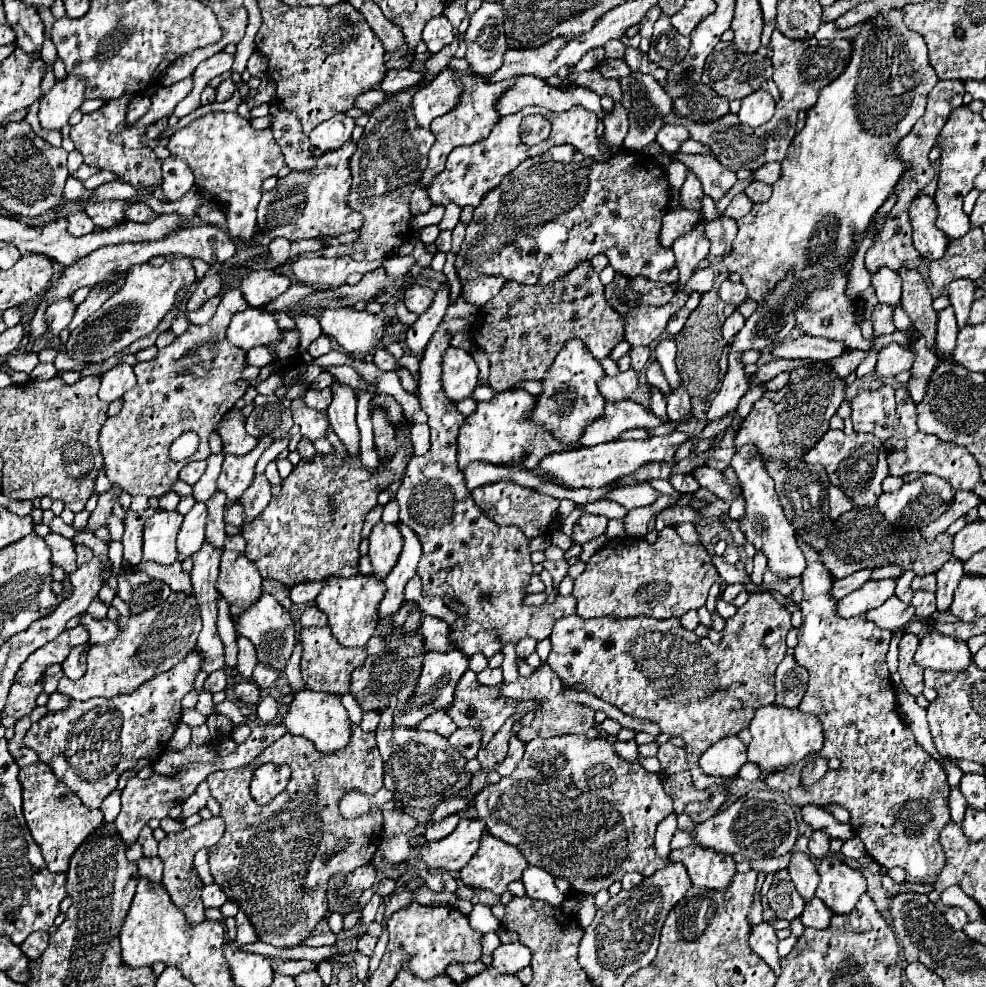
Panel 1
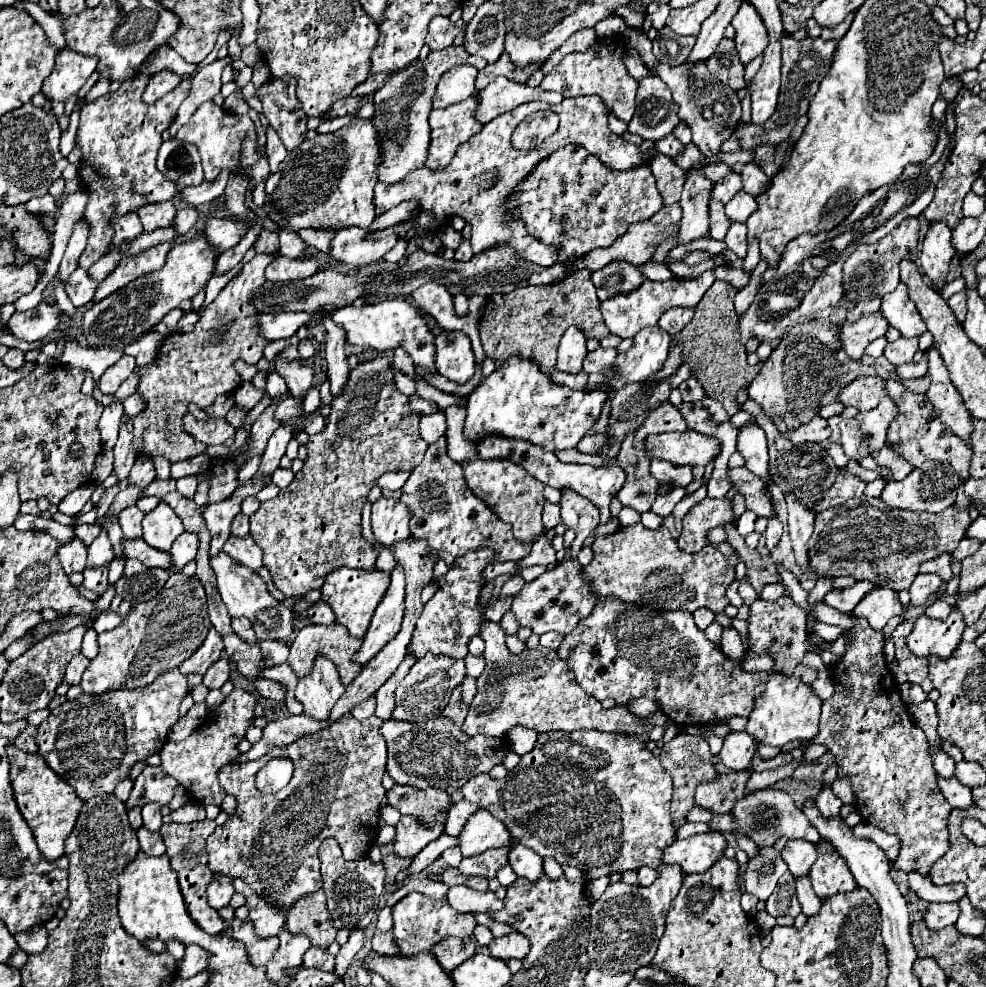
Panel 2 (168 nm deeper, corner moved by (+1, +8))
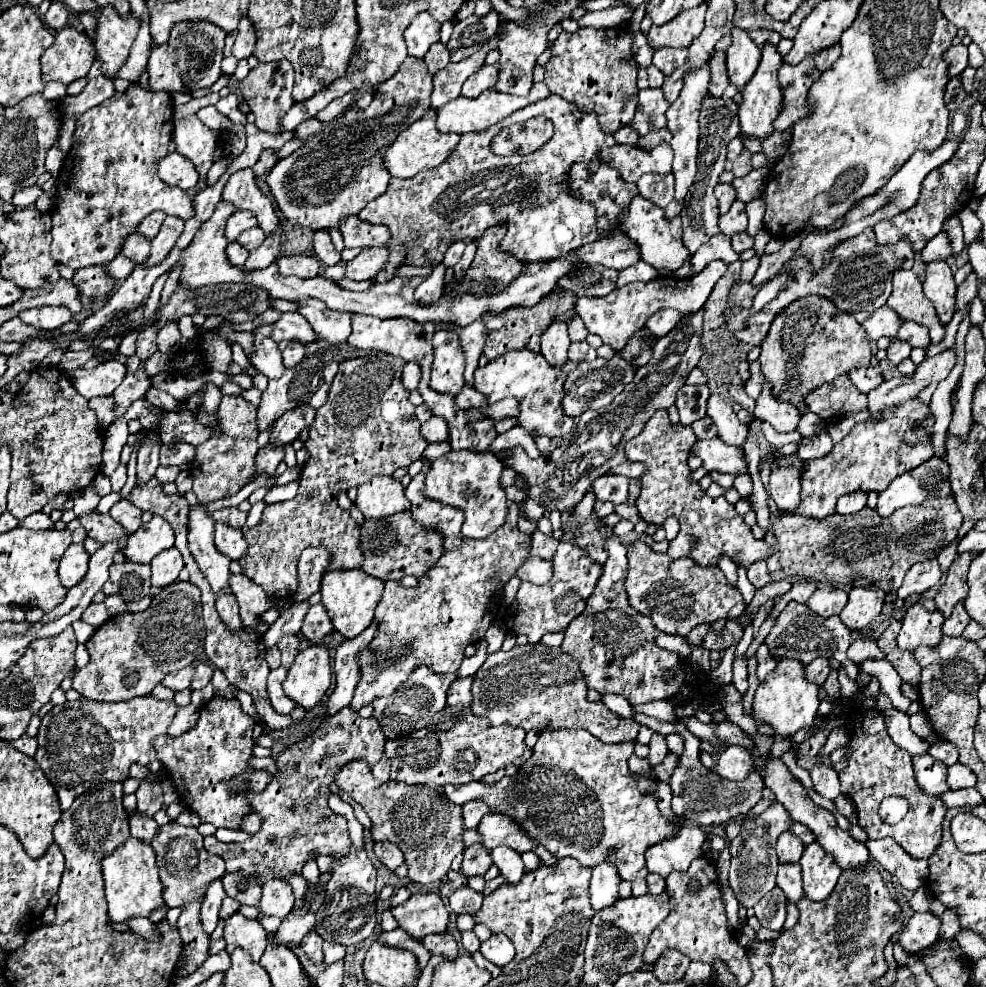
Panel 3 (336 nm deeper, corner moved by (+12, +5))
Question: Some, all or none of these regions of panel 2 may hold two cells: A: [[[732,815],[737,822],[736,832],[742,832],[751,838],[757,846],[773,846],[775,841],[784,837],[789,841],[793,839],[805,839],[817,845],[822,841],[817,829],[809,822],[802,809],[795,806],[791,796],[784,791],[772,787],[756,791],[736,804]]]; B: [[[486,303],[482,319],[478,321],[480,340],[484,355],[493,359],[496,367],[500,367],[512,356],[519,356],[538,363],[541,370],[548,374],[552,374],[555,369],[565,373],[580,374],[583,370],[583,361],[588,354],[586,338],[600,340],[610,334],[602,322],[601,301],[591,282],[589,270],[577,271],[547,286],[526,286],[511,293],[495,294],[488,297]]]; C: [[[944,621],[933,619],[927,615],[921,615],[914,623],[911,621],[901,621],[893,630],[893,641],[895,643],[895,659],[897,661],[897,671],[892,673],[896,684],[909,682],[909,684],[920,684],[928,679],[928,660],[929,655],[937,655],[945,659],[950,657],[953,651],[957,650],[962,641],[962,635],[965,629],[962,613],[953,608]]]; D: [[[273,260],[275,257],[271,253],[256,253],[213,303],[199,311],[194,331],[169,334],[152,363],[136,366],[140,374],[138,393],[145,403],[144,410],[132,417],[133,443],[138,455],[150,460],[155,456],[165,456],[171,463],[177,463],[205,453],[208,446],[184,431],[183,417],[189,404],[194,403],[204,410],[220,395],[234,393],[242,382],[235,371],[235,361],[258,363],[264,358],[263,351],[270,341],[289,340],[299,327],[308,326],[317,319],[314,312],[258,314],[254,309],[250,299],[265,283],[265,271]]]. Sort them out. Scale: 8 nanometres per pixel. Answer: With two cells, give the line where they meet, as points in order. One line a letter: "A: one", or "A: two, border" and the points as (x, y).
A: one
B: two, border (586, 337), (575, 325), (569, 326), (562, 333), (557, 345), (556, 368)
C: two, border (914, 623), (906, 636), (906, 646), (918, 656), (926, 657)
D: two, border (258, 314), (259, 331), (269, 341)

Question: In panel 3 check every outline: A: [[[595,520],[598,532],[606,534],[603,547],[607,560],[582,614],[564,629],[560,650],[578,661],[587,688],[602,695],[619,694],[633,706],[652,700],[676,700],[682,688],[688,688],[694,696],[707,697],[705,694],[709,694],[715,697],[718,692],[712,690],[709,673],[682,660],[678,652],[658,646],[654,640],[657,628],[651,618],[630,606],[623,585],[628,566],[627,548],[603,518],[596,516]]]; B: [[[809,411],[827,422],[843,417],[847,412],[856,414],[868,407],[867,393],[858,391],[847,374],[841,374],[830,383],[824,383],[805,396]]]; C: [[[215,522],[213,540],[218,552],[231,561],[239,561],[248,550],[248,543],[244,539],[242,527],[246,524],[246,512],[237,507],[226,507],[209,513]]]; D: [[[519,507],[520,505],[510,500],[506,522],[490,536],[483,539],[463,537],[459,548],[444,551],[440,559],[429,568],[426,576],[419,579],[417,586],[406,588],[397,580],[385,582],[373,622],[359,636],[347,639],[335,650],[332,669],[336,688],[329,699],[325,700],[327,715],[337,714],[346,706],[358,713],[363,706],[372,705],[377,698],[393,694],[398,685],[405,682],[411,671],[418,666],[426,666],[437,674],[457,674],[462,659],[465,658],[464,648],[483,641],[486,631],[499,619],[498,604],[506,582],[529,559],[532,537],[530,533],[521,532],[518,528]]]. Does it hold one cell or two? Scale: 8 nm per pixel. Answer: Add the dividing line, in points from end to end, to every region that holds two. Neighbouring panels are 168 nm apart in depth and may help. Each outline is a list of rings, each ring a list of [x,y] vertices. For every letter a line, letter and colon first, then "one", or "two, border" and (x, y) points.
A: one
B: one
C: two, border (215, 523), (223, 522), (231, 527), (241, 529)
D: two, border (374, 619), (378, 629), (357, 656), (360, 674), (349, 705)

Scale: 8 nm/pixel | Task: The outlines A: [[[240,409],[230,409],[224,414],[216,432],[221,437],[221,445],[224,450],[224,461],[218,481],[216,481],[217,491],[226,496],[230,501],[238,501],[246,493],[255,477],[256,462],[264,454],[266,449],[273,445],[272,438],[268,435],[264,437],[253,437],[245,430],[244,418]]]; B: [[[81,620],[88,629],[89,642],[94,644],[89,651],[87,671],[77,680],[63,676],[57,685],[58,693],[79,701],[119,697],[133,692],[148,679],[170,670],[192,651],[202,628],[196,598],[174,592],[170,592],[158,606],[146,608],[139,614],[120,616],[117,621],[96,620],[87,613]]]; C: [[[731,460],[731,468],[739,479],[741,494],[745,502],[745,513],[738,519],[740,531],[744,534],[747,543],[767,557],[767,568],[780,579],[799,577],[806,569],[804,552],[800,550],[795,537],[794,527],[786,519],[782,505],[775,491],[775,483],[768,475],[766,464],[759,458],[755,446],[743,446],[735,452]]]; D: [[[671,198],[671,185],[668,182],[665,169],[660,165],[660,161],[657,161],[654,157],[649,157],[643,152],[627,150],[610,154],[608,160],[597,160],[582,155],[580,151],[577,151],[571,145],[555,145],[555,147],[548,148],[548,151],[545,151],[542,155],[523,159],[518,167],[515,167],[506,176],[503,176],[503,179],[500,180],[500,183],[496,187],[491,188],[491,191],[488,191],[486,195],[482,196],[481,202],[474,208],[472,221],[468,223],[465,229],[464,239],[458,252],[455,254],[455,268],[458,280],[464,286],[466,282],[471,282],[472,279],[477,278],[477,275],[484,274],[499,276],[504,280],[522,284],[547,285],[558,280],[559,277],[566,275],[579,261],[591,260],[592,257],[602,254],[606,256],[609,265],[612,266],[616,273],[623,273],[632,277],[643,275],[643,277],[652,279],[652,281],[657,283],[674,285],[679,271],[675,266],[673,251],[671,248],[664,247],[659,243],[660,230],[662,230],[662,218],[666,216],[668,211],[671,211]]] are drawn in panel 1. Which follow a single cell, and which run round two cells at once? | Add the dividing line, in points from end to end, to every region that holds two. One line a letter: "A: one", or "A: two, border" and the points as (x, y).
A: two, border (258, 438), (257, 444), (244, 454), (225, 454)
B: two, border (117, 621), (120, 626), (120, 632), (117, 636), (112, 641), (94, 644)
C: one
D: one

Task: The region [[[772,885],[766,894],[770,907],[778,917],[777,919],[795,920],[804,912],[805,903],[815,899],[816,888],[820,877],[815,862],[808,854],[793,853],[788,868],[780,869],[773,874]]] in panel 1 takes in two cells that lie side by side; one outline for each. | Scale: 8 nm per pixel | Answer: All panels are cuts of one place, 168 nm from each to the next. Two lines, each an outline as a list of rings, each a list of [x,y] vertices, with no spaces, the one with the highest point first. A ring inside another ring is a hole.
[[[795,852],[788,864],[788,872],[803,902],[814,900],[816,888],[820,883],[817,862],[808,854]]]
[[[788,868],[776,871],[773,876],[774,880],[766,897],[777,919],[793,921],[799,918],[804,912],[805,902],[792,883]]]

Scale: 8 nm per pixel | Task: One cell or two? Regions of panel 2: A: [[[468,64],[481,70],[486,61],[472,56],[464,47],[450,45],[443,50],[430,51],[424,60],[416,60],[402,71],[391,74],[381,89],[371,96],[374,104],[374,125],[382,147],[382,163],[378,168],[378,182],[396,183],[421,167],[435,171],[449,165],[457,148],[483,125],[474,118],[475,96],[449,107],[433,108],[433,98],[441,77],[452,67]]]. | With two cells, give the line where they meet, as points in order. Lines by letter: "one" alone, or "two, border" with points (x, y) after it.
A: two, border (434, 108), (427, 117), (430, 134), (424, 165)

